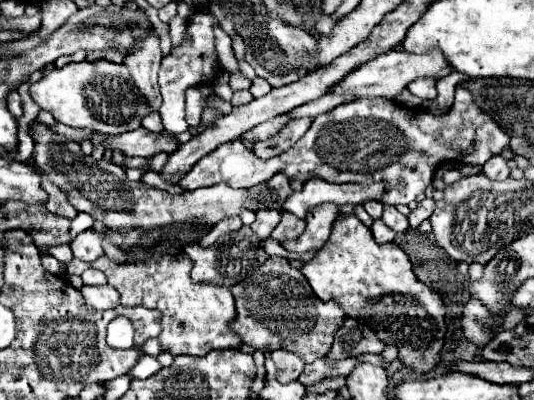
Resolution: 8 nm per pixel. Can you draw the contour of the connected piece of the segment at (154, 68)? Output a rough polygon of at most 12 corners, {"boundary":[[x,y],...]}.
{"boundary":[[151,33],[135,41],[123,61],[151,111],[157,111],[157,85],[163,53]]}

